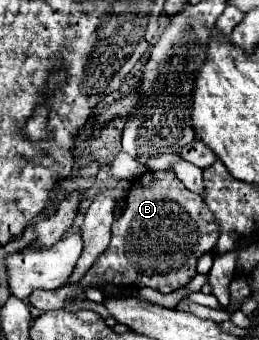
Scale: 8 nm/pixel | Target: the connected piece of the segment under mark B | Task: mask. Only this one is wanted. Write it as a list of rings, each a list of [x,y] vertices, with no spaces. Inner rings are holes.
[[[147,171],[131,181],[125,211],[115,219],[111,229],[111,243],[79,285],[59,287],[55,291],[33,291],[29,303],[41,311],[61,309],[65,301],[73,297],[85,299],[85,287],[99,287],[99,283],[151,287],[159,293],[177,291],[195,277],[199,257],[215,249],[219,235],[221,231],[217,231],[217,221],[205,207],[201,195],[191,193],[173,171]]]

